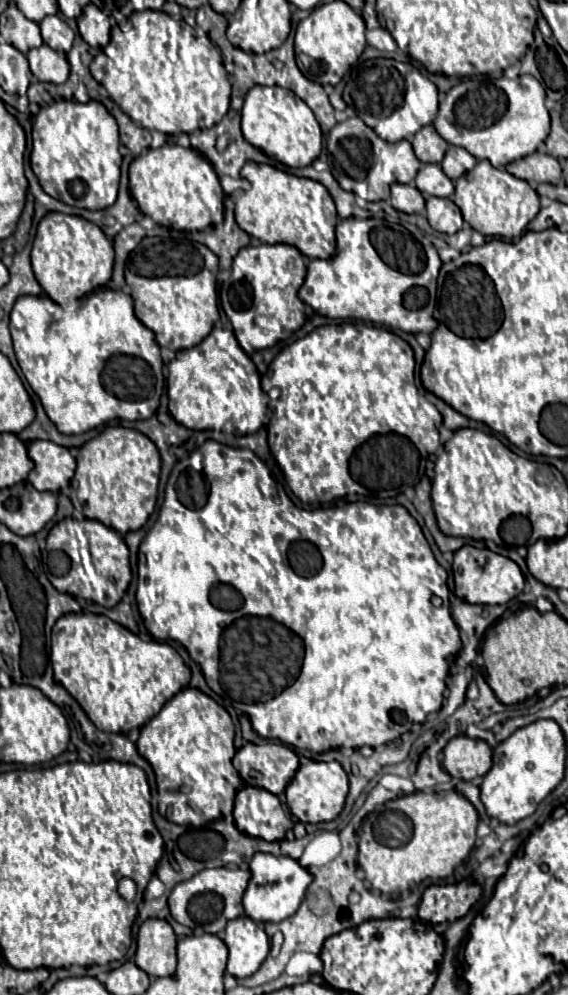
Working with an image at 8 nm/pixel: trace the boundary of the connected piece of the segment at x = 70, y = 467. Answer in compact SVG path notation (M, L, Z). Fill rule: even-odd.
M31 441L29 459L35 463L29 473L29 483L37 491L59 493L61 489L69 487L75 473L75 457L67 447L53 441Z

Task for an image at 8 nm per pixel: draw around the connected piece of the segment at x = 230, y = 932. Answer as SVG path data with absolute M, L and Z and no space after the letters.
M239 917L227 923L225 933L225 945L229 947L227 971L237 979L253 975L271 949L265 929L249 917Z

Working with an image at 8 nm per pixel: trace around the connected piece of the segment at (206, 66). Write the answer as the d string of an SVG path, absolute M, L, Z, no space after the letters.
M139 11L121 25L114 25L104 53L99 53L91 63L91 74L101 85L105 85L111 99L123 109L123 113L149 131L161 131L167 135L183 131L191 133L201 129L201 123L203 127L213 127L229 111L231 83L227 79L227 69L223 67L219 49L211 43L205 31L201 35L183 19L173 19L163 11Z

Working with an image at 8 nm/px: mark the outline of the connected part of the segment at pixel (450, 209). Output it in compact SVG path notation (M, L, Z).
M427 197L427 221L435 231L455 233L463 225L463 217L459 207L451 199L443 197Z

